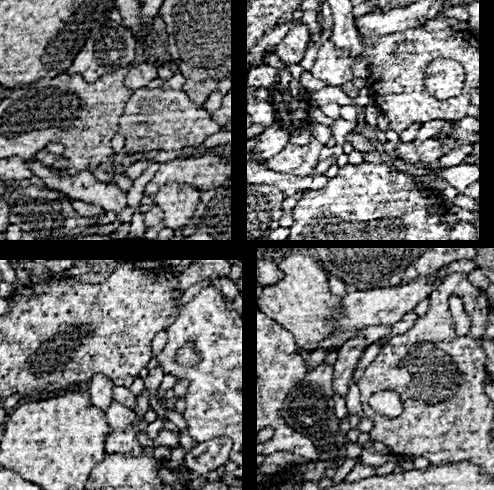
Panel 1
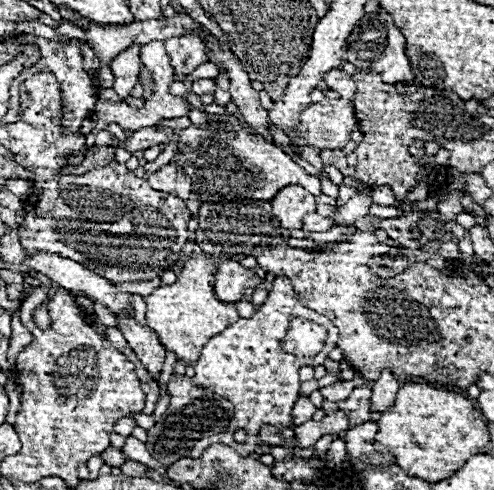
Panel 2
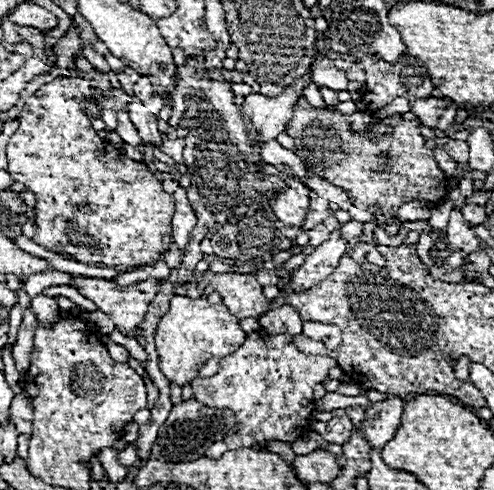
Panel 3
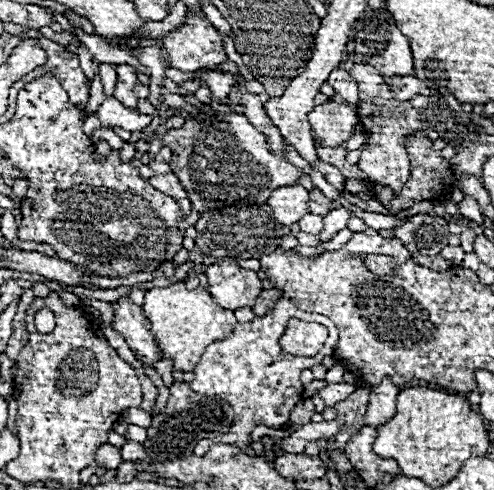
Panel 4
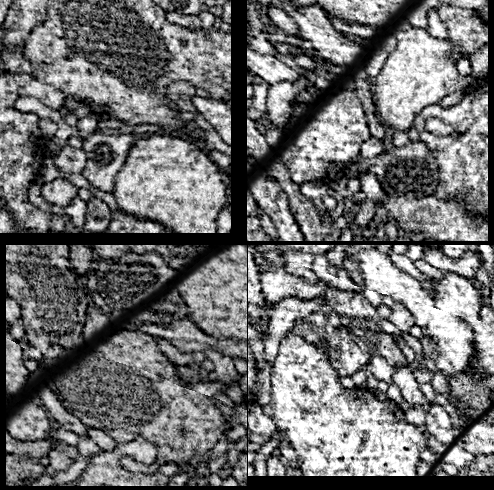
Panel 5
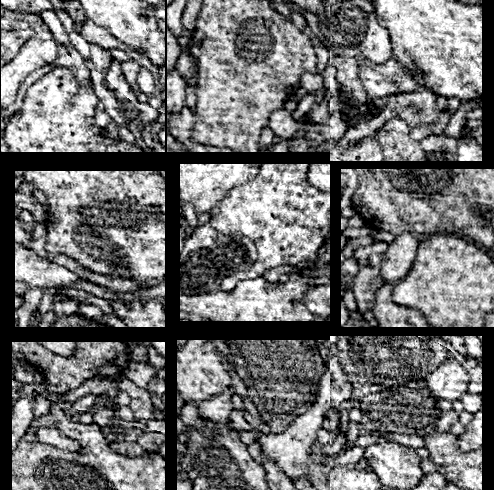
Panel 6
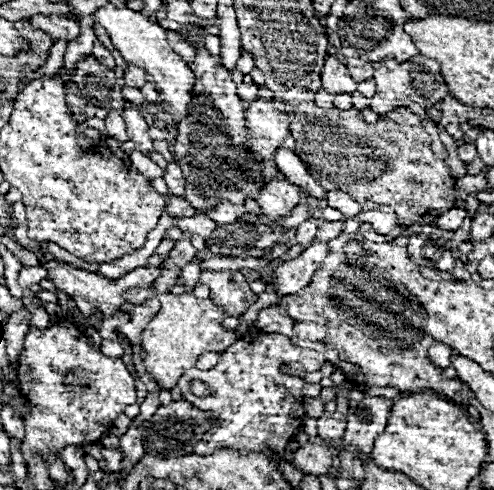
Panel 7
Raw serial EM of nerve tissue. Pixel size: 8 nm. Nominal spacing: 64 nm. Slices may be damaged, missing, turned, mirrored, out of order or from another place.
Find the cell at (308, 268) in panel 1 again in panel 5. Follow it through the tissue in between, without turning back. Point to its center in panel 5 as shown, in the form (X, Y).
(417, 76)

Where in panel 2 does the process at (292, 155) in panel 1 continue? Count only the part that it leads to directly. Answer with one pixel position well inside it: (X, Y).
(170, 181)

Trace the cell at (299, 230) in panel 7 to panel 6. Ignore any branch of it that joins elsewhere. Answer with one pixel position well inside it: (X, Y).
(473, 403)

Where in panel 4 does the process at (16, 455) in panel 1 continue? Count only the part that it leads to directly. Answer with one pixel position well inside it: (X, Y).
(433, 433)

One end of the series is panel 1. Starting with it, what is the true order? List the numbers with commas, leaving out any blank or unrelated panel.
1, 2, 4, 6, 3, 7, 5

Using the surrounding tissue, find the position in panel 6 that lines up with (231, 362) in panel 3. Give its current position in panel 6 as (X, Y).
(246, 193)

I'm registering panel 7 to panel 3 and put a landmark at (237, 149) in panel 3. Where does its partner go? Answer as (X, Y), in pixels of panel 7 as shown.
(247, 154)

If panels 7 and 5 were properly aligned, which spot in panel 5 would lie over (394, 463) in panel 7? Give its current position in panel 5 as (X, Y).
(136, 201)

